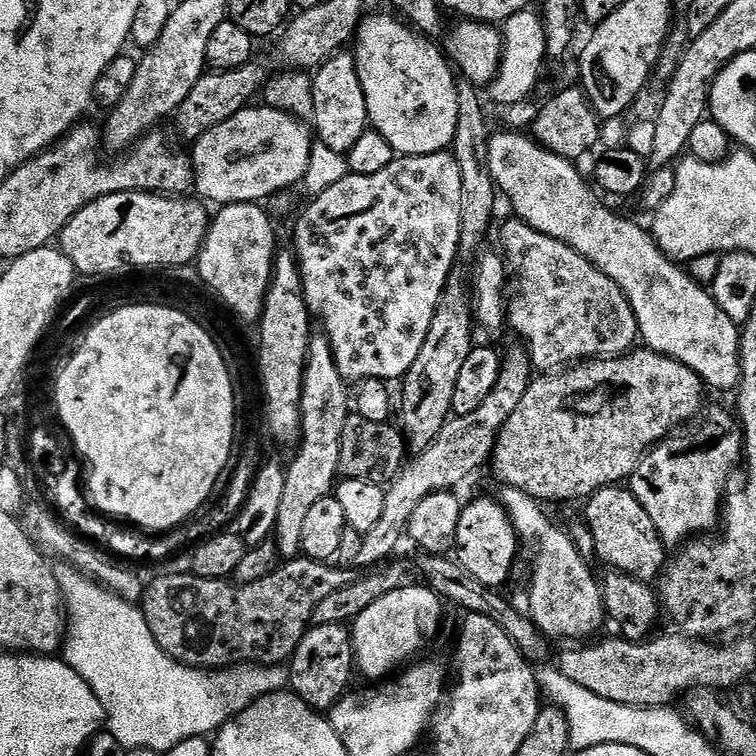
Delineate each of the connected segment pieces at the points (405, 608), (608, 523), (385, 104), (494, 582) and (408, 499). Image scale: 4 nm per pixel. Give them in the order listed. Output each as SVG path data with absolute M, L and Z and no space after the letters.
M405 584L371 603L353 619L350 630L354 662L359 673L361 670L369 680L378 682L411 661L426 638L435 632L442 618L442 606L443 599L424 584Z
M608 485L592 493L585 504L583 519L594 536L599 559L604 559L609 569L643 582L652 582L656 575L656 579L661 575L666 564L666 545L654 522L650 522L650 514L642 510L642 504L634 498L631 489Z
M365 15L354 37L357 74L365 95L371 127L380 132L382 138L390 142L393 153L400 156L421 156L451 149L458 126L458 94L460 93L453 67L445 53L428 41L431 39L427 35L421 34L403 19L392 16Z
M499 499L472 500L469 504L467 501L461 507L458 518L454 545L456 563L462 565L471 576L478 578L478 582L482 582L485 588L500 590L512 572L516 556L518 560L517 533Z
M524 346L519 347L503 353L497 381L494 382L493 389L485 397L482 406L478 406L470 414L449 417L435 442L402 466L401 471L388 486L392 500L401 501L406 506L415 505L434 492L457 489L457 485L472 472L478 471L483 464L485 467L490 458L490 445L495 441L501 426L510 418L510 414L518 408L518 402L522 402L529 384L534 379L528 349Z

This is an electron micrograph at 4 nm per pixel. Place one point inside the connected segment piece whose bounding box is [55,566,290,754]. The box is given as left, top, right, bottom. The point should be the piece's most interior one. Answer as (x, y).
(150, 700)

